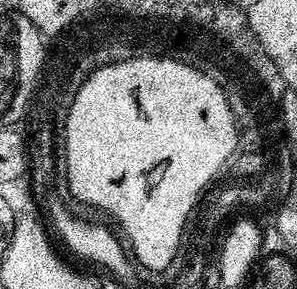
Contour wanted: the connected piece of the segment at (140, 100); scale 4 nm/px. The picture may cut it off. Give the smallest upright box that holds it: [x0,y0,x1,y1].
[65,56,237,265]

